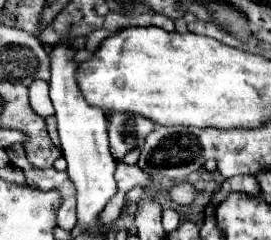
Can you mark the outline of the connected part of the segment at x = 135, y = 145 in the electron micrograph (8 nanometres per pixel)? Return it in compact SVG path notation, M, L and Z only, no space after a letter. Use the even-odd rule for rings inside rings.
M107 111L107 133L109 133L109 147L113 159L121 161L131 149L141 149L141 143L145 143L145 137L155 129L151 119L145 119L143 115L125 115Z

